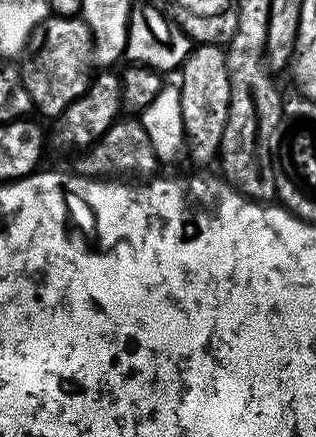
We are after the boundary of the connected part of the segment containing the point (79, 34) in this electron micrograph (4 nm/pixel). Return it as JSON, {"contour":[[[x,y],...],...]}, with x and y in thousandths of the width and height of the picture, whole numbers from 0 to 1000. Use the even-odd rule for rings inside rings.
{"contour":[[[171,37],[142,53],[139,71],[146,80],[133,87],[133,108],[120,114],[120,126],[108,133],[108,144],[95,151],[95,162],[76,169],[76,204],[92,231],[120,240],[120,252],[146,270],[193,272],[196,254],[228,238],[228,229],[250,224],[291,185],[291,158],[285,146],[297,135],[297,76],[285,69],[285,57],[256,37]]]}

